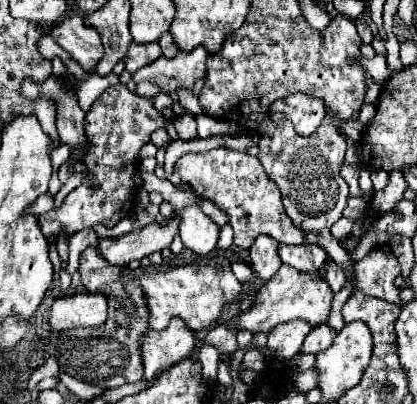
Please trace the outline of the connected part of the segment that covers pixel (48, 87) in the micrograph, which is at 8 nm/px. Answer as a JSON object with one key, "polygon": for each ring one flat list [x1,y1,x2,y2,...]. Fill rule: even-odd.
{"polygon":[[50,76,46,82,34,84,29,78,21,83,22,95,27,98,44,97,52,98,58,106,58,134,60,140,64,144,72,144,72,148,76,150,86,134,84,134,84,112,80,110,76,96,70,96,66,92,66,88,62,88,62,84,58,84,58,80,54,80,54,76],[36,86,36,92,34,92],[31,95,32,96,29,96]]}

